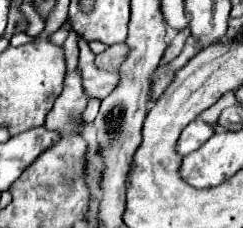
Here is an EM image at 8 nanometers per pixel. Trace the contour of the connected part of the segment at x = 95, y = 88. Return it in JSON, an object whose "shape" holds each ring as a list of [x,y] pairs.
{"shape":[[[79,39],[79,49],[81,49],[81,53],[79,53],[77,71],[81,73],[81,79],[83,79],[83,85],[85,85],[85,95],[89,99],[103,101],[113,91],[113,87],[117,85],[117,73],[109,73],[109,71],[97,69],[93,65],[95,55],[89,51],[87,41]]]}

